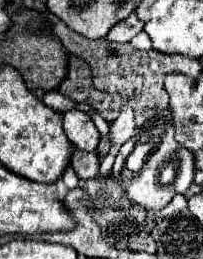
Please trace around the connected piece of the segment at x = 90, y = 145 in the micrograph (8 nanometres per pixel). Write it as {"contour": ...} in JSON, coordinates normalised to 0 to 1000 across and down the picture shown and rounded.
{"contour":[[[350,425],[310,440],[310,494],[330,533],[419,587],[468,587],[488,556],[488,502],[458,479],[448,448],[399,425]]]}

